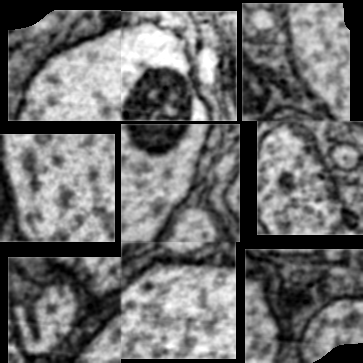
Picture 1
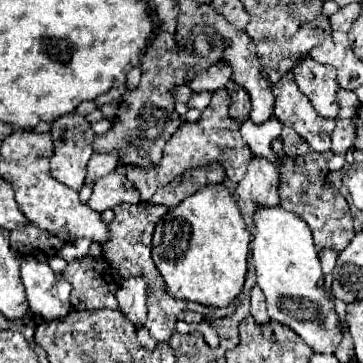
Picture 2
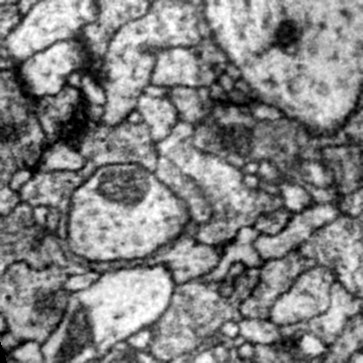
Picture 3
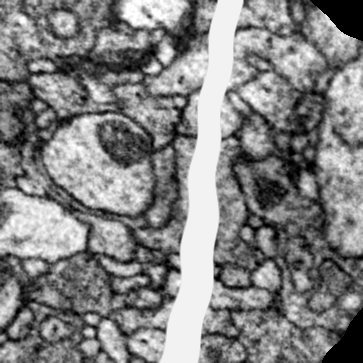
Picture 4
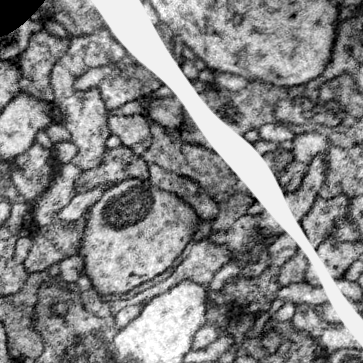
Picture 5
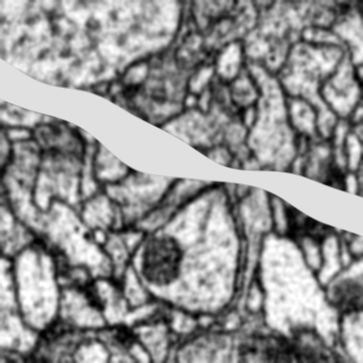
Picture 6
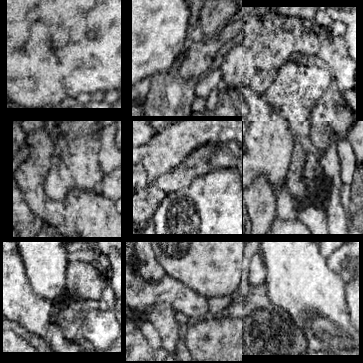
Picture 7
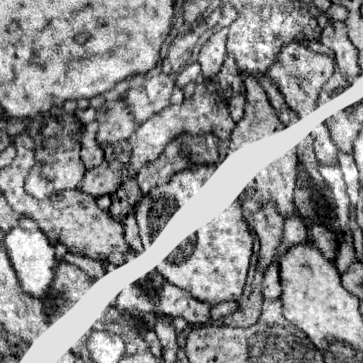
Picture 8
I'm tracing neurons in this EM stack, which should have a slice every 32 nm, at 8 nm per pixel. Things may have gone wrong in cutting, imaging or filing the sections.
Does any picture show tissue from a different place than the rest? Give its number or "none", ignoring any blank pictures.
1

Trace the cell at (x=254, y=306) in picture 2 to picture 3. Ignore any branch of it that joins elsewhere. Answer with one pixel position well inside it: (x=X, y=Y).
(x=83, y=282)

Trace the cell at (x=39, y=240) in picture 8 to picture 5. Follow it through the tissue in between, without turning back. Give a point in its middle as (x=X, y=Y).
(x=15, y=131)

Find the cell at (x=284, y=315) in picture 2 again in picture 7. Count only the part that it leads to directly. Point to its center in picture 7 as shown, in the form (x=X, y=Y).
(x=297, y=279)

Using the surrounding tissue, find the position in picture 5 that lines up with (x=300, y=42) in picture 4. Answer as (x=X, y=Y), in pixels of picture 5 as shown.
(x=80, y=39)

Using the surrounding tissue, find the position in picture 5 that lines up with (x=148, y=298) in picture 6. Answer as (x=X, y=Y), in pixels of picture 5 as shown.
(x=82, y=221)

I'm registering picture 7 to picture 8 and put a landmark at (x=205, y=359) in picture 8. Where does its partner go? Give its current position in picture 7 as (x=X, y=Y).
(x=204, y=351)

